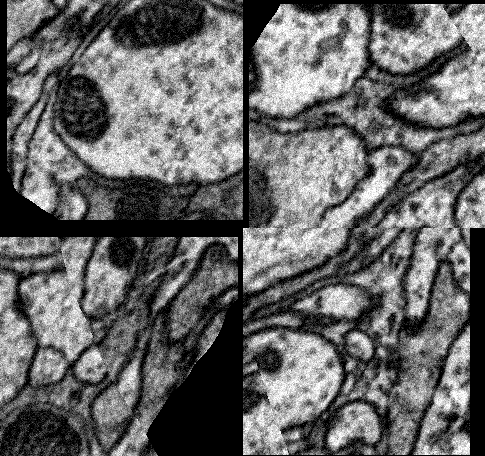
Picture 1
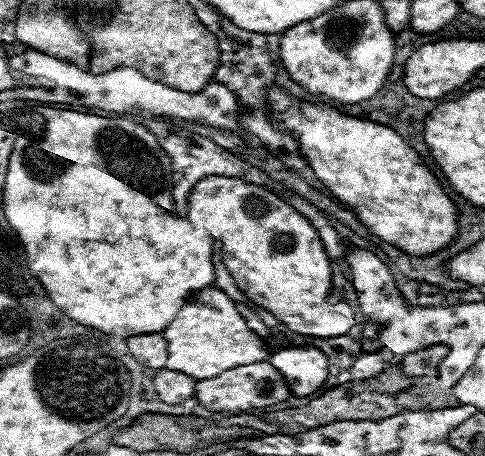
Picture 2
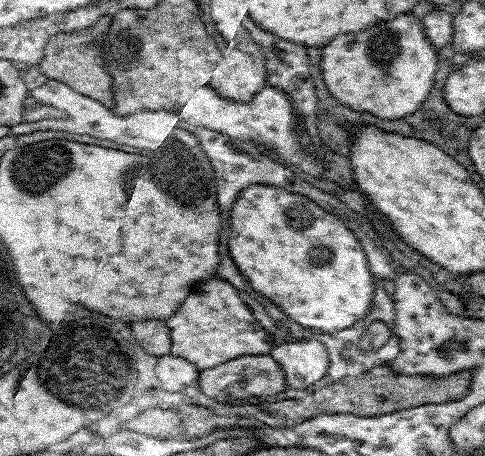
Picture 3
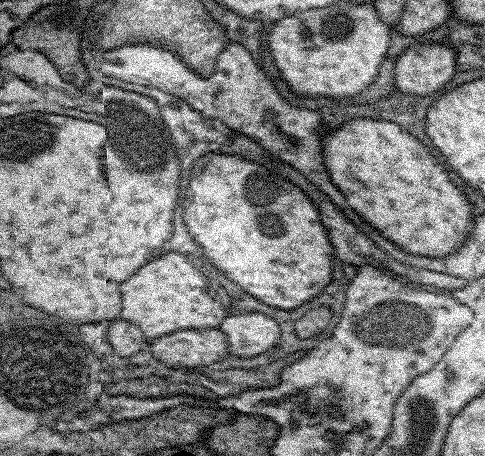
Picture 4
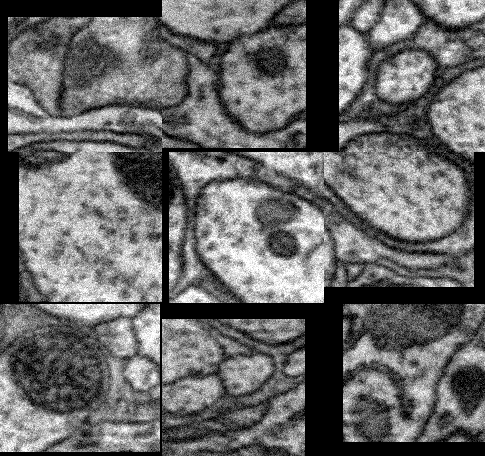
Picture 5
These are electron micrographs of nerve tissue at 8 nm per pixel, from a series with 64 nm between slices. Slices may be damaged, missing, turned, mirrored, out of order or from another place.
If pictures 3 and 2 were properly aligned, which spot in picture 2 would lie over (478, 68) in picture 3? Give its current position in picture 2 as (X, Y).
(432, 53)

